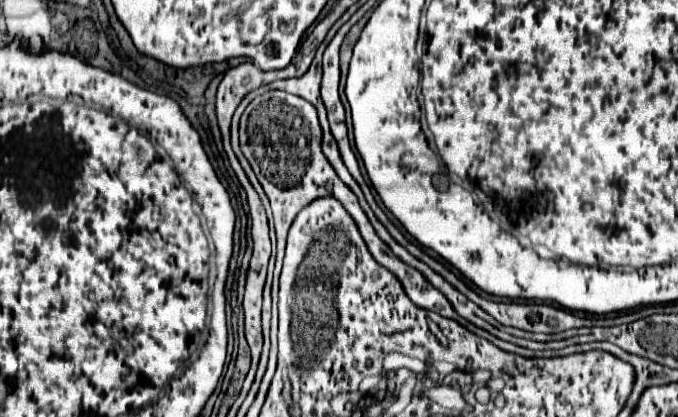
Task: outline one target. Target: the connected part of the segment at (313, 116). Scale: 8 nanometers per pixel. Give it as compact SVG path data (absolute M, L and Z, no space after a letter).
M270 90L262 96L256 96L248 104L248 108L244 110L244 114L240 118L240 148L242 148L242 154L250 162L258 182L262 184L262 188L264 188L268 200L270 200L272 214L274 214L274 224L276 224L278 248L284 248L286 232L292 226L298 212L302 208L306 208L312 200L328 194L328 196L340 200L340 204L344 204L346 212L356 220L356 226L358 226L372 258L378 264L382 264L384 268L388 268L400 280L406 296L418 308L438 312L446 318L452 318L452 320L460 322L462 318L456 316L456 312L448 304L448 300L418 270L410 268L402 260L396 260L396 256L392 256L392 250L376 236L376 232L372 232L372 224L366 218L364 210L360 208L358 198L336 176L334 168L328 164L328 160L324 158L324 154L320 150L320 142L322 142L322 130L320 130L320 124L318 124L316 108L310 102L306 102L304 98L298 98L298 96L282 92L282 90Z

